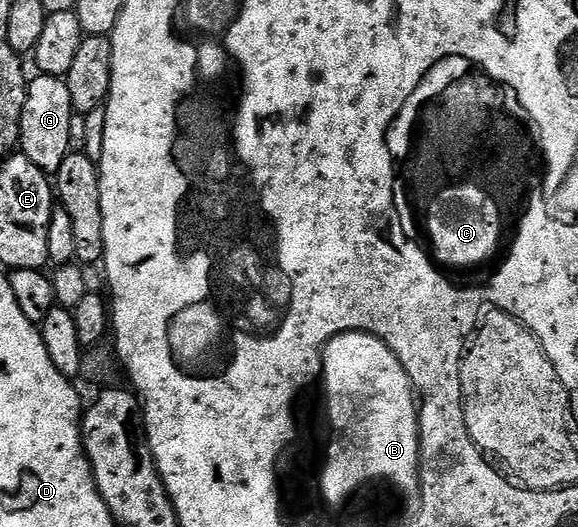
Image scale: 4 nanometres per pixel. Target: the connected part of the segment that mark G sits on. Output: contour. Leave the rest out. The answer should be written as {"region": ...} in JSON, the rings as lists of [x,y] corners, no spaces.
{"region":[[[42,74],[35,82],[33,79],[26,92],[26,107],[22,109],[21,153],[44,173],[57,175],[58,169],[72,152],[70,137],[74,134],[74,118],[76,119],[76,111],[72,92],[61,77]]]}

